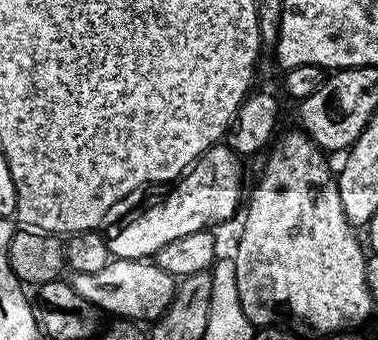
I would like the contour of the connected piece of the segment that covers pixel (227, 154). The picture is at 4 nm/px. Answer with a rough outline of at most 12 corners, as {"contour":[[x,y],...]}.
{"contour":[[209,148],[169,192],[107,239],[116,259],[147,261],[173,241],[233,218],[240,156]]}

